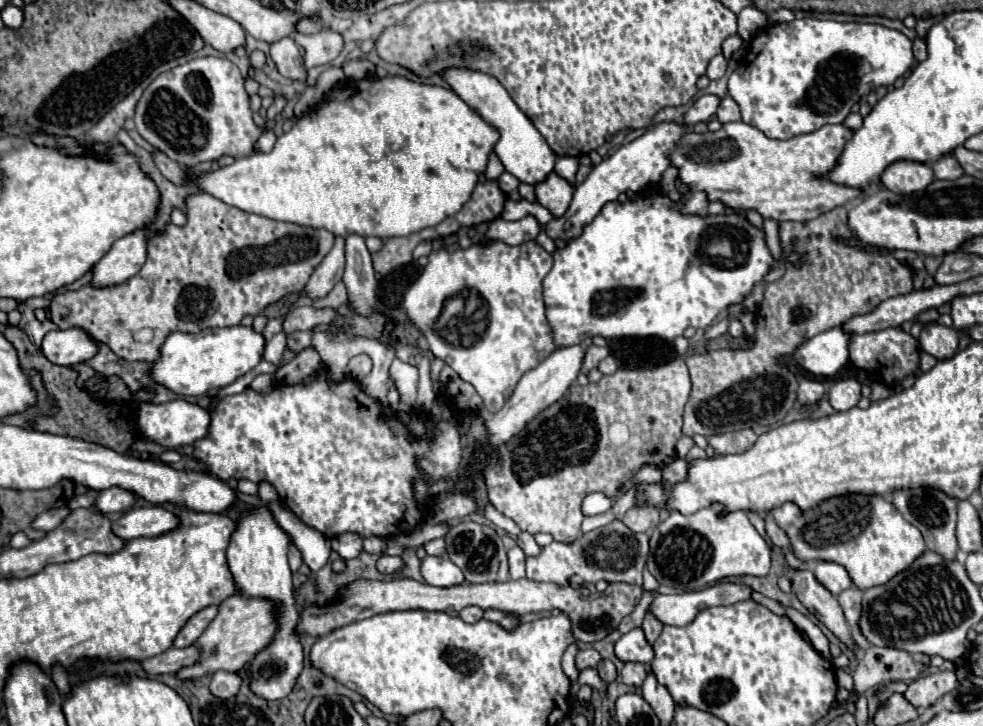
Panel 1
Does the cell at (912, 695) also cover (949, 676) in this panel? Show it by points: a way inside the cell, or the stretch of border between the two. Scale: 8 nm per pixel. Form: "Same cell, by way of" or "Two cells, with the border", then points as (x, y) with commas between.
Same cell, by way of (932, 678)

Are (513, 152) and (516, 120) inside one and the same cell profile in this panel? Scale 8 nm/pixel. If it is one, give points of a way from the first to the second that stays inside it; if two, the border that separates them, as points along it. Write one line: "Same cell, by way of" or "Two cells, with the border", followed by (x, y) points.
Same cell, by way of (510, 136)

